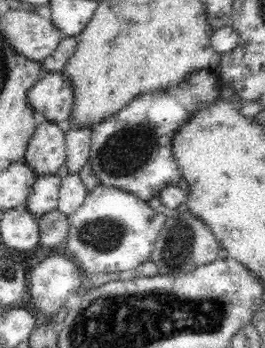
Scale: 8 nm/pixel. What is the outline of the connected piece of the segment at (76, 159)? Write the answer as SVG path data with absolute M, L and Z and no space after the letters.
M92 126L64 129L67 159L65 160L68 175L79 174L84 164L89 162L91 149Z

